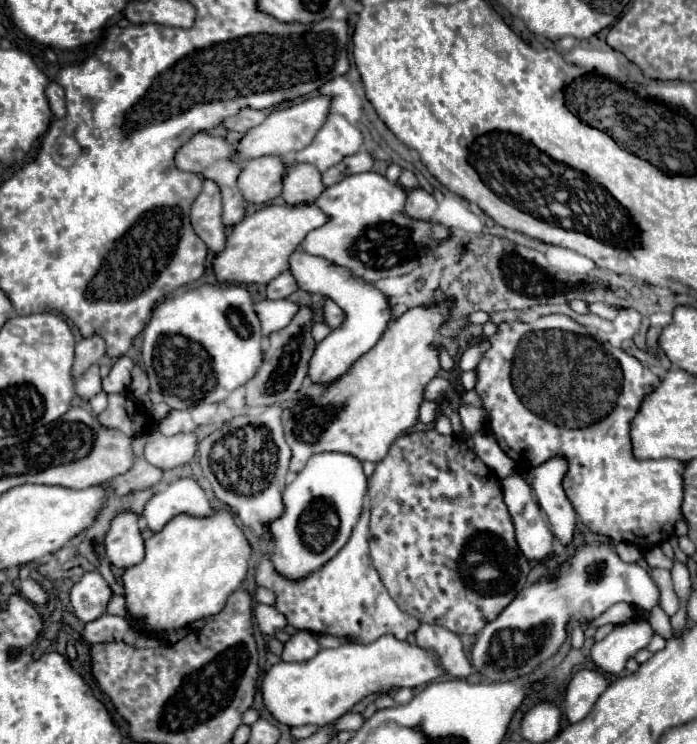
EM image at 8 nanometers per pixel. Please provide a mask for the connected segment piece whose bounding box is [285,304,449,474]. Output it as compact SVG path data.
M447 304L411 308L383 332L379 342L339 382L319 386L305 380L301 390L305 398L295 402L293 418L285 422L287 444L293 452L289 464L293 474L301 472L317 452L345 452L361 462L385 458L391 442L417 422L423 390L439 372L439 352L431 344L447 314Z

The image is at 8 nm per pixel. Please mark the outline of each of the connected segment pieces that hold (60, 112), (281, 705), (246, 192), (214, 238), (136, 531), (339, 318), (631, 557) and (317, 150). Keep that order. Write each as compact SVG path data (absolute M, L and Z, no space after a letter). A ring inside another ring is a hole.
M51 82L49 88L47 88L47 100L49 100L49 106L53 110L53 116L55 118L63 118L65 116L65 92L63 88L57 84L57 82Z
M389 634L371 644L345 642L337 648L319 650L317 656L305 662L273 664L261 680L261 694L267 712L281 724L327 726L347 714L361 698L377 690L387 690L391 686L417 688L441 674L443 670L437 666L429 650L411 646Z
M263 156L249 160L237 178L247 204L265 204L279 196L283 176L283 158Z
M203 180L203 190L191 206L191 228L215 254L225 246L225 226L221 212L223 208L219 188L211 180Z
M125 510L111 520L105 534L105 552L115 568L131 568L143 560L143 536L135 512Z
M327 300L323 312L325 312L325 320L327 320L327 324L331 328L337 328L337 326L341 326L345 322L345 312L335 302L331 302L331 300Z
M619 542L617 546L615 546L615 552L619 554L619 558L623 560L623 562L637 562L643 554L641 554L641 550L635 546L635 544L627 544L627 542Z
M329 114L313 142L295 154L297 162L313 164L321 172L339 164L345 156L359 152L363 134L341 114Z

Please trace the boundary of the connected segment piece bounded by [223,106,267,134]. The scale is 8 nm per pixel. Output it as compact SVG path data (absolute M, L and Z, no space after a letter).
M245 106L245 108L241 108L235 116L229 116L229 118L225 118L223 120L223 128L227 128L227 130L235 130L235 132L247 132L249 128L253 128L253 126L259 126L263 120L265 120L265 112L263 110L253 110L253 108L249 108L249 106Z

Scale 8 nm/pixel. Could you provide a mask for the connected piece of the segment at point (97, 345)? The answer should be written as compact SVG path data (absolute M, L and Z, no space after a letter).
M93 334L89 338L83 338L75 346L75 364L73 364L73 376L77 378L87 370L91 364L99 362L105 356L105 342L99 334Z

